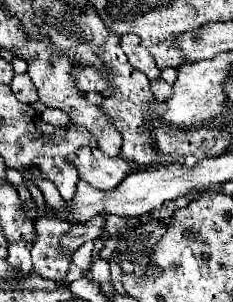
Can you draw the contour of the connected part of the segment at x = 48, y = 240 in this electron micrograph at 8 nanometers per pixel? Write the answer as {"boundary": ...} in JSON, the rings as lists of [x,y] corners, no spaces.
{"boundary":[[[39,218],[35,222],[39,232],[37,242],[31,248],[32,267],[36,274],[47,280],[58,280],[59,275],[67,275],[74,252],[61,252],[59,240],[69,232],[69,224],[53,218]]]}

